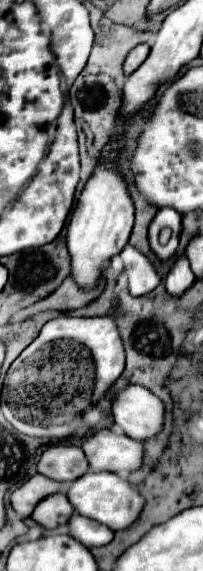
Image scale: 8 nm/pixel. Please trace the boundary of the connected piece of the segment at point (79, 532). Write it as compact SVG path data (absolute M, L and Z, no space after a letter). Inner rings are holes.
M73 514L71 520L69 520L69 534L79 540L81 544L85 544L87 548L93 548L93 546L105 546L113 540L113 530L107 528L105 524L99 524L91 518L85 518L81 514Z

